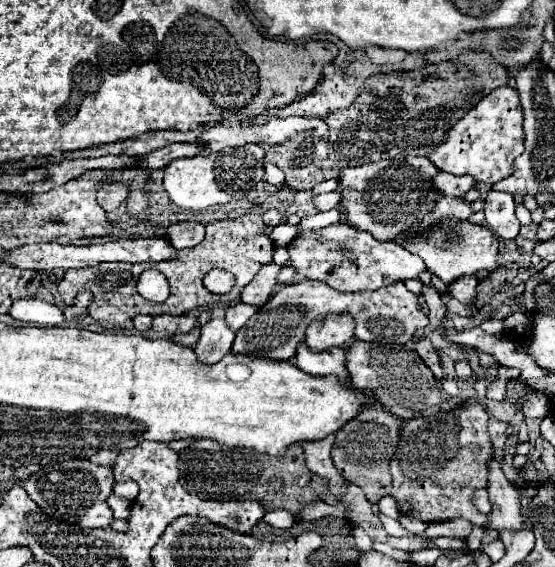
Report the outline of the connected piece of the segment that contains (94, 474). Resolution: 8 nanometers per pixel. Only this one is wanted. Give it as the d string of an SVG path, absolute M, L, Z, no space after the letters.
M69 459L41 467L37 473L27 479L17 481L29 497L57 521L65 521L79 527L109 527L113 521L113 511L107 505L109 495L113 493L113 471L105 465L93 465L89 459Z

